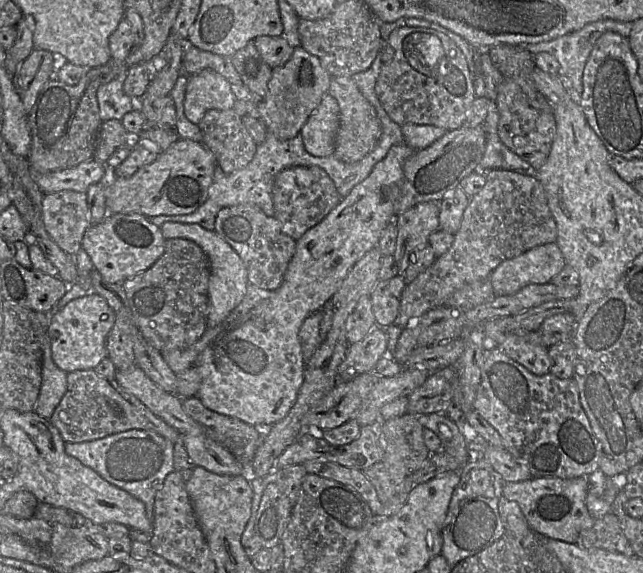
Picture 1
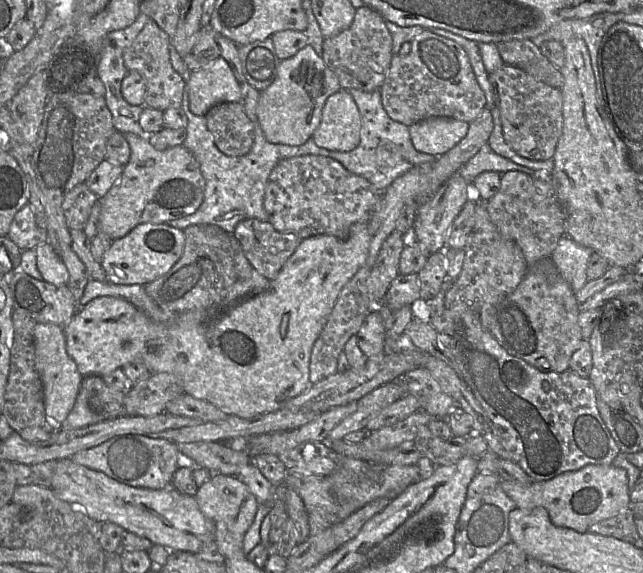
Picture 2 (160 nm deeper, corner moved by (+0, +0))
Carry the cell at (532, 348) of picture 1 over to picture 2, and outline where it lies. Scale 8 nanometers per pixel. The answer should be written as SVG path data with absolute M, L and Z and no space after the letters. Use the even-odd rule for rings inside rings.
M545 257L529 265L517 288L490 307L487 330L510 355L542 372L564 372L569 370L570 359L584 340L578 324L580 312L573 289L562 277L551 257Z

